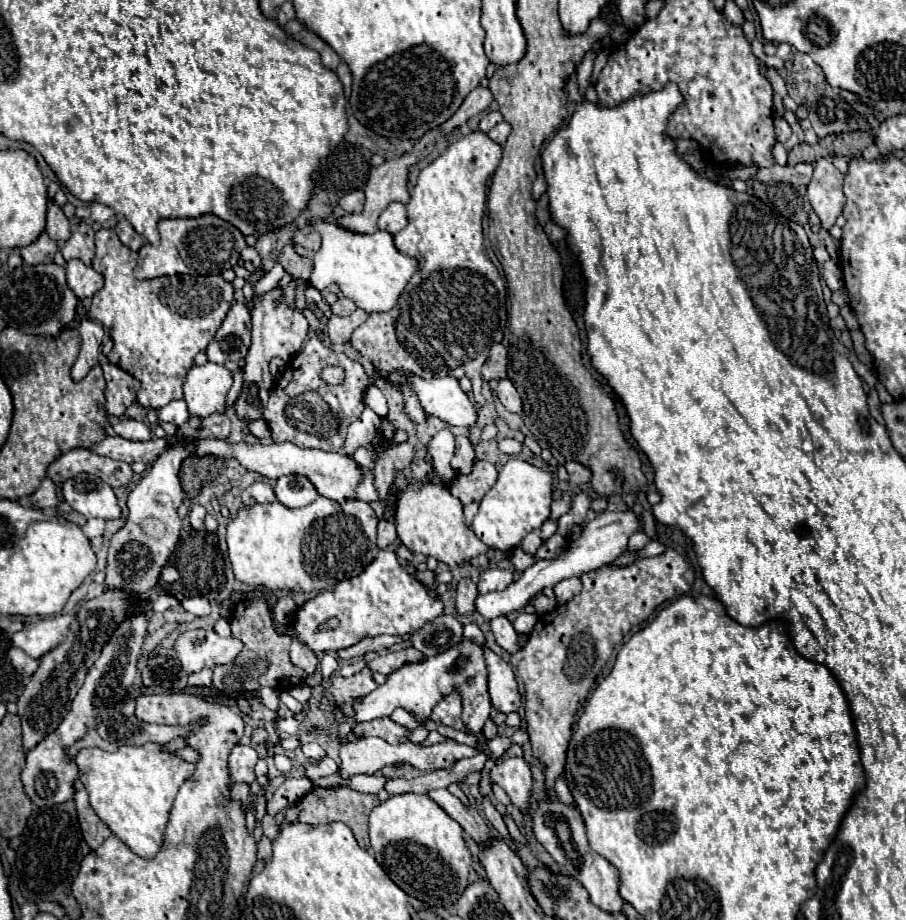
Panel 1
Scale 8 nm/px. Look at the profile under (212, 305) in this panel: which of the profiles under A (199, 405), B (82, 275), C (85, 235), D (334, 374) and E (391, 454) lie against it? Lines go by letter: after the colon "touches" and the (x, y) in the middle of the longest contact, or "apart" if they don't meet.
A: touches (183, 380)
B: touches (103, 281)
C: touches (95, 249)
D: apart
E: apart

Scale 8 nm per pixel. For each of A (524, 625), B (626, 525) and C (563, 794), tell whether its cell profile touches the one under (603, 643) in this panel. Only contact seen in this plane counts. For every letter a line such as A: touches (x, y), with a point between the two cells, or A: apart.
A: touches (534, 626)
B: touches (596, 568)
C: touches (553, 785)

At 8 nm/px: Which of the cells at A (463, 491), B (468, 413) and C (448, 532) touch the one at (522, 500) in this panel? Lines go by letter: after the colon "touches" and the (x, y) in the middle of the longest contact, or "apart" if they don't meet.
A: touches (491, 485)
B: apart
C: touches (478, 538)

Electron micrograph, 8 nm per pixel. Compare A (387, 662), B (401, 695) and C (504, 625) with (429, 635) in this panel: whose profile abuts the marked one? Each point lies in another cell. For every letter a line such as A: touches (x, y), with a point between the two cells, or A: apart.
A: touches (418, 650)
B: touches (444, 650)
C: apart

